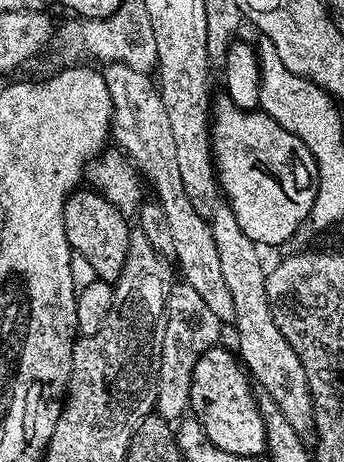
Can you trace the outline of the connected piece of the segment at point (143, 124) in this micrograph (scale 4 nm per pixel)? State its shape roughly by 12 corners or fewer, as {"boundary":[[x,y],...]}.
{"boundary":[[102,68],[111,139],[156,191],[183,283],[221,322],[234,298],[212,225],[182,187],[155,79]]}

